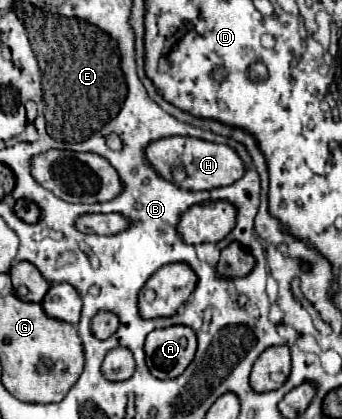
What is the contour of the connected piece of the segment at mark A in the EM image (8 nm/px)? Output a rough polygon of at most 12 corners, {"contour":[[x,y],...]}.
{"contour":[[174,325],[146,337],[146,365],[158,379],[184,373],[196,333]]}

